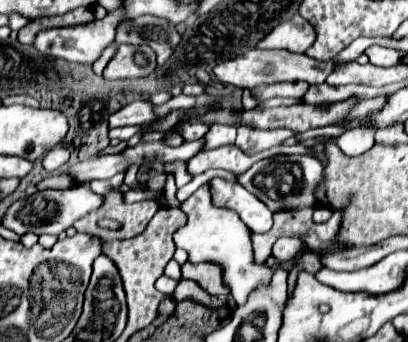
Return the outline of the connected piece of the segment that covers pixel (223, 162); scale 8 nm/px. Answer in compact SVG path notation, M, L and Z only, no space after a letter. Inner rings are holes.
M221 146L221 148L215 148L215 150L203 150L195 158L191 158L189 160L189 172L193 176L197 176L197 174L201 174L209 168L223 168L223 170L229 170L233 174L241 174L251 164L255 164L259 158L263 158L263 156L261 154L247 156L237 146Z

